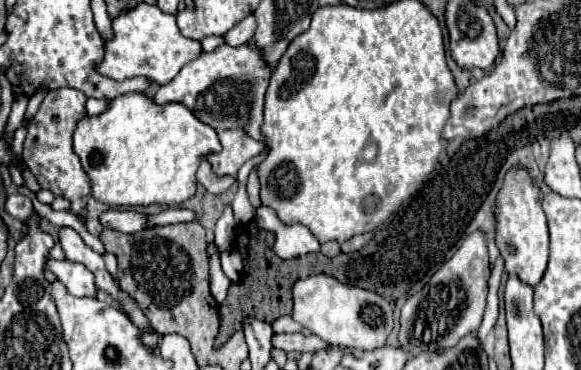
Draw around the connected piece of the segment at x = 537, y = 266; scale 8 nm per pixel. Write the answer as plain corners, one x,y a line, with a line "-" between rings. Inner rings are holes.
512,169
496,199
496,245
506,261
506,271
530,287
540,283
548,263
548,225
542,211
542,197
542,191
528,177
526,169

